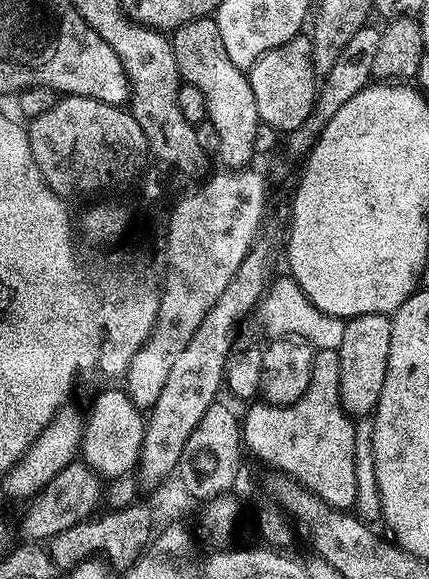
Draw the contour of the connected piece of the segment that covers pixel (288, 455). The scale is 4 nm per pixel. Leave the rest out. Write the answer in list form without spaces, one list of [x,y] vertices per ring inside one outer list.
[[[316,349],[312,359],[312,374],[305,393],[292,405],[283,408],[262,407],[251,409],[241,417],[241,440],[274,470],[295,478],[305,489],[316,493],[332,509],[350,510],[357,493],[357,475],[353,467],[355,458],[355,421],[343,410],[339,387],[341,385],[341,359],[338,349]]]

